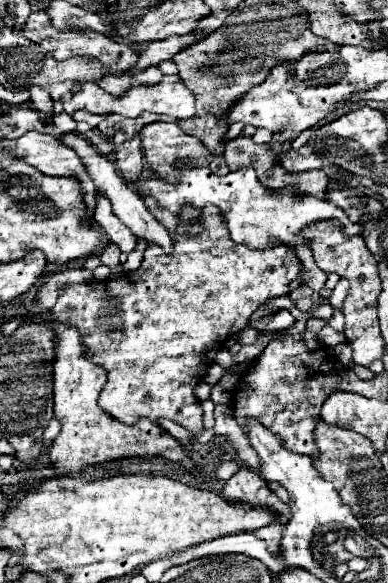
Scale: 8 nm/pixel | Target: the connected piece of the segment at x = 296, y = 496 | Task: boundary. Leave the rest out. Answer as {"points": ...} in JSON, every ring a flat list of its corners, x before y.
{"points":[[251,422,249,426,251,426,249,442,261,458,261,476,267,482,273,482,273,480,279,482,289,492,289,498,291,498,289,506,293,512,293,518,287,526,289,534,293,532,293,534,319,534,319,536,323,536,323,530,327,530,329,524,341,524,343,528,353,530,353,532,361,530,361,524,353,516,351,508,343,504,343,500,339,498,339,494,335,492,331,482,325,482,319,476,319,472,315,470,309,456,299,456,299,454,285,450,283,444,279,442,279,438,275,438,275,434,271,434,269,430,263,430,263,426,259,426,259,422]]}

